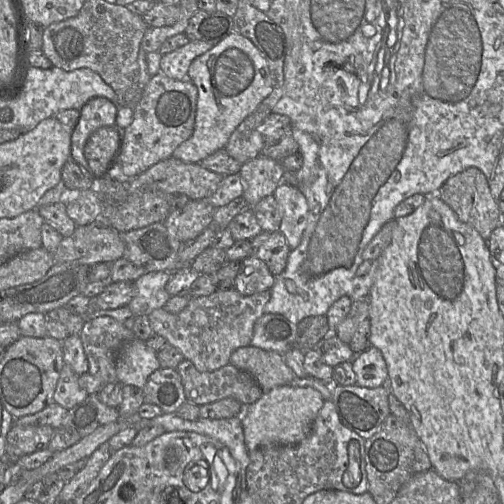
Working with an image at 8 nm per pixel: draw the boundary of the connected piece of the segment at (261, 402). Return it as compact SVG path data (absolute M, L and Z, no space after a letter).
M289 384L263 392L254 403L243 405L245 417L242 420L242 427L248 451L260 446L300 443L310 433L312 424L323 404L322 395L310 387L296 387Z

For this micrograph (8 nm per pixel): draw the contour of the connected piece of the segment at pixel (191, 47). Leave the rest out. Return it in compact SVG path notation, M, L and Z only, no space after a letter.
M191 40L186 45L162 55L161 72L175 80L189 80L191 63L213 46L214 44L201 40Z

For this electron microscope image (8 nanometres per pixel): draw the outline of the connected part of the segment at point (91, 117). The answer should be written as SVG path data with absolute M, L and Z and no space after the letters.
M95 97L87 101L80 109L80 118L72 129L71 159L78 163L91 176L96 184L97 176L92 170L84 154L89 136L98 128L110 126L117 128L116 116L118 105L104 97Z

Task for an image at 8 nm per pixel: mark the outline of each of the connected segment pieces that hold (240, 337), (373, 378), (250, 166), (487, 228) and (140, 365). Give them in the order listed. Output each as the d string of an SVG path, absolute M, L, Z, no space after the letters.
M234 288L217 290L208 296L190 298L188 305L178 314L170 314L164 308L158 308L148 318L154 334L165 338L168 344L177 348L198 371L211 372L229 364L230 356L236 349L250 345L254 324L265 313L264 307L270 295L270 290L250 296L242 295Z
M371 346L364 352L355 355L352 366L356 374L356 385L367 388L387 385L387 364L381 351L376 347Z
M264 155L244 163L240 176L244 184L243 198L249 208L254 208L263 198L272 195L285 179L285 169L281 161Z
M470 167L451 176L437 194L456 213L459 220L473 226L485 240L501 225L499 204L491 194L485 175L478 168Z
M136 337L121 348L116 361L118 382L141 389L149 376L159 368L157 353Z

